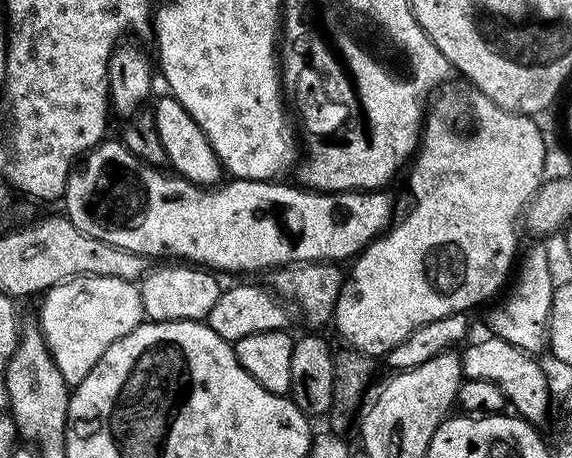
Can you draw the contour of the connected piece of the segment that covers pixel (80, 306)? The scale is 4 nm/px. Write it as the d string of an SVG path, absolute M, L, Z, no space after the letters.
M80 275L77 279L67 279L65 283L45 291L39 303L38 326L44 334L48 352L70 385L83 381L102 353L106 353L114 341L126 337L126 333L140 326L145 318L139 286L118 277Z

